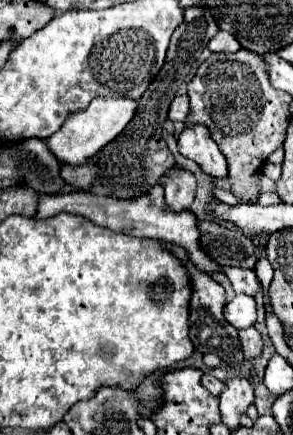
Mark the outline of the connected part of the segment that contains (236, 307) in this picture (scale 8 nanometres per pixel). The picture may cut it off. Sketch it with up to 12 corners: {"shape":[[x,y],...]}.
{"shape":[[236,294],[224,318],[238,330],[256,322],[254,298]]}

